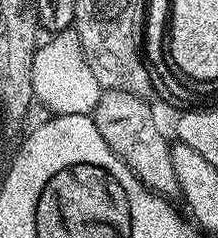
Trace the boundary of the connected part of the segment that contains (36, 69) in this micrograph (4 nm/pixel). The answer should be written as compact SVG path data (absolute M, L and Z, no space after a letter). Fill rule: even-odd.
M67 29L51 34L49 38L34 52L31 69L34 99L42 102L54 115L90 115L102 96L103 88L99 87L84 57L78 32Z

